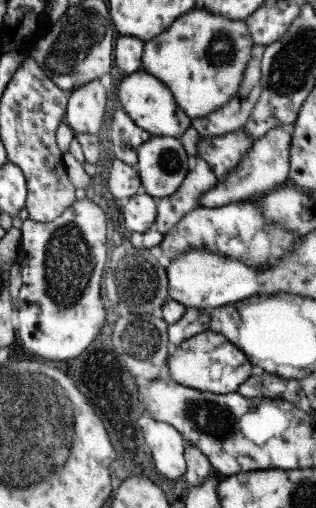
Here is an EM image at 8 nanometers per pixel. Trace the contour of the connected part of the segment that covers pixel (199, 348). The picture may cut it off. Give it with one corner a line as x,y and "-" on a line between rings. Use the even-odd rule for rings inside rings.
207,328
185,338
179,345
171,345
165,369
165,374
182,386
212,394
226,394
237,392
237,388
250,376
253,368
237,346
222,334

